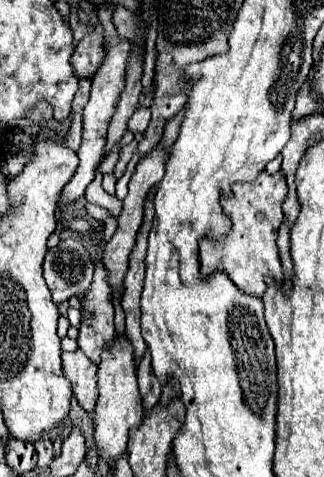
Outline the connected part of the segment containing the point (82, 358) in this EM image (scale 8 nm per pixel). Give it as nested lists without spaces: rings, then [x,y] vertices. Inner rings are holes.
[[[81,350],[75,352],[63,352],[63,370],[67,380],[73,386],[73,394],[79,400],[79,404],[93,412],[95,400],[97,400],[97,364],[91,362]]]

